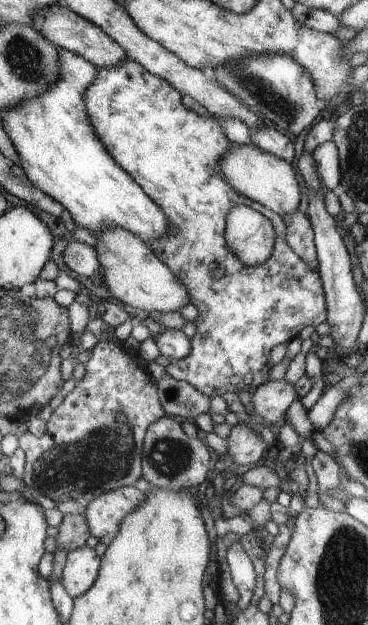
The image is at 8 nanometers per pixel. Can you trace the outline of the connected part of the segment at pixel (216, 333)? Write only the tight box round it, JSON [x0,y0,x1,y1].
[85,59,327,398]

